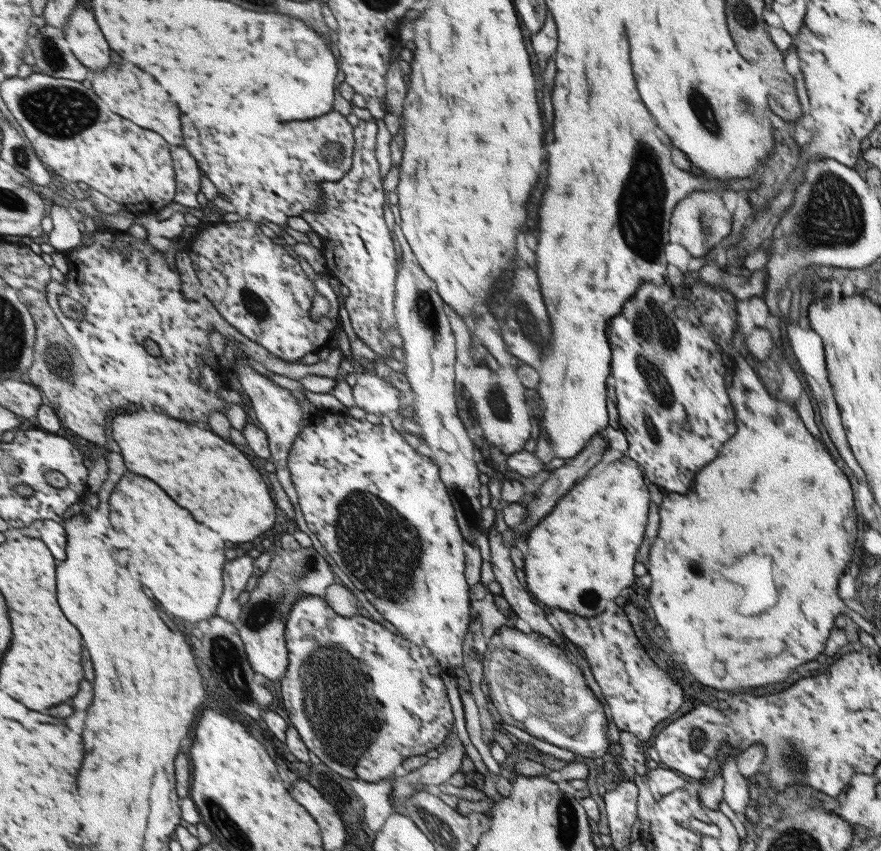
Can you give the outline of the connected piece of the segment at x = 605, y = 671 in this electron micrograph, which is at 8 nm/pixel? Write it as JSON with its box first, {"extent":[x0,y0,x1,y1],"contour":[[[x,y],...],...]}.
{"extent":[550,602,684,741],"contour":[[[609,602],[602,615],[592,618],[580,617],[559,608],[551,608],[550,611],[560,623],[563,636],[584,650],[586,660],[592,664],[592,676],[600,684],[610,716],[620,731],[631,732],[641,741],[652,738],[654,728],[682,706],[684,696],[682,688],[668,678],[670,674],[651,659],[630,618],[624,614],[624,608]]]}

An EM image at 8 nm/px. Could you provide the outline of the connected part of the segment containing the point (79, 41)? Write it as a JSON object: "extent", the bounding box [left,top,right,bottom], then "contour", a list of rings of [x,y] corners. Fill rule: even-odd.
{"extent":[64,5,114,72],"contour":[[[78,5],[64,28],[72,50],[92,72],[106,70],[114,62],[114,52],[98,22],[95,11]]]}

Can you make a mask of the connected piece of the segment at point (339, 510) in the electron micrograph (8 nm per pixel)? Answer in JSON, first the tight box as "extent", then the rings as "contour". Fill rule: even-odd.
{"extent":[289,412,470,675],"contour":[[[320,412],[316,421],[309,423],[308,427],[303,429],[301,437],[295,442],[289,461],[310,528],[315,532],[330,556],[335,562],[338,562],[340,569],[346,572],[354,586],[366,594],[370,604],[373,604],[374,608],[384,616],[384,619],[392,623],[406,639],[418,644],[418,646],[428,648],[430,654],[436,660],[440,660],[440,664],[444,664],[444,668],[448,668],[451,675],[454,674],[455,668],[463,668],[463,642],[470,625],[470,600],[468,600],[468,584],[466,584],[466,576],[464,576],[466,570],[465,540],[460,532],[452,501],[446,492],[446,486],[440,480],[438,466],[430,458],[418,454],[408,442],[404,442],[402,434],[396,432],[394,427],[374,425],[369,421],[350,417],[349,414],[340,416],[340,414],[332,412]]]}

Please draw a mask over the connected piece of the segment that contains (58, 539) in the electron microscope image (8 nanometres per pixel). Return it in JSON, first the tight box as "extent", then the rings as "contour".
{"extent":[6,520,69,562],"contour":[[[37,520],[26,528],[12,527],[6,534],[9,539],[15,539],[18,535],[42,539],[59,562],[68,560],[69,534],[66,526],[57,520]]]}

